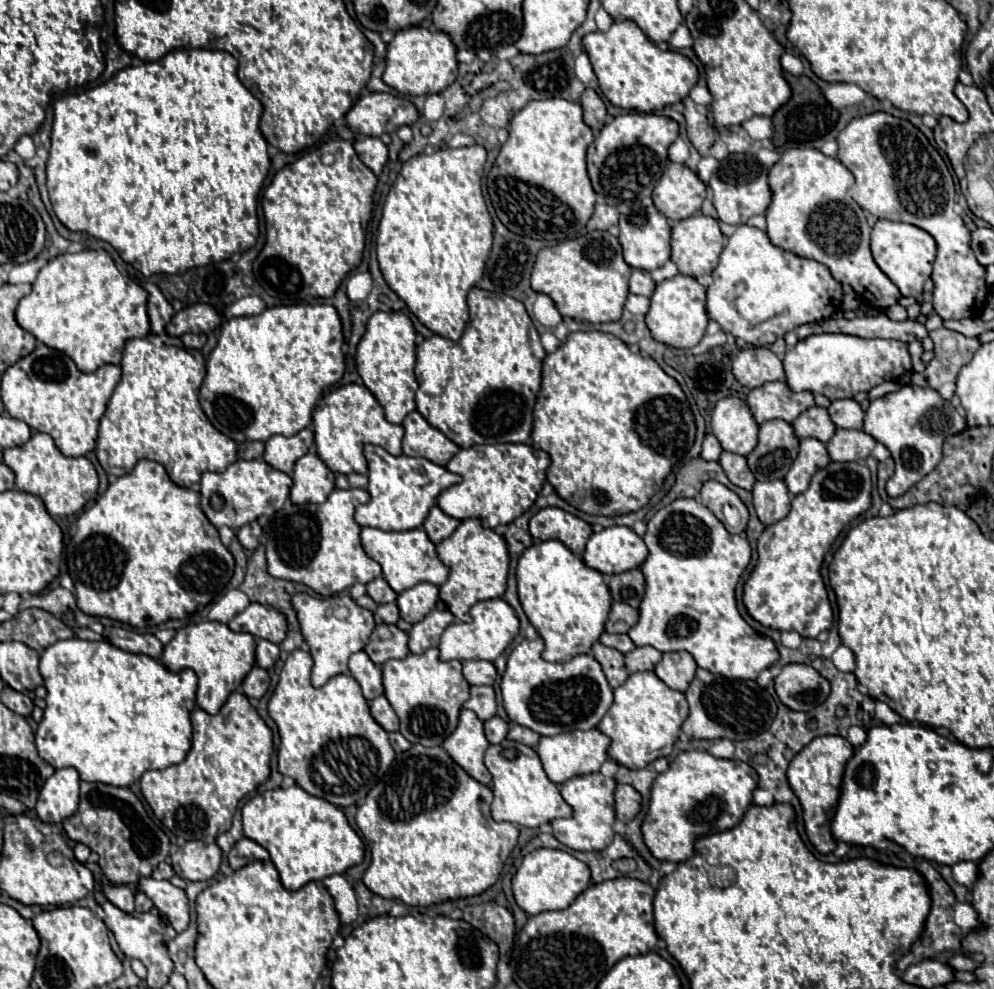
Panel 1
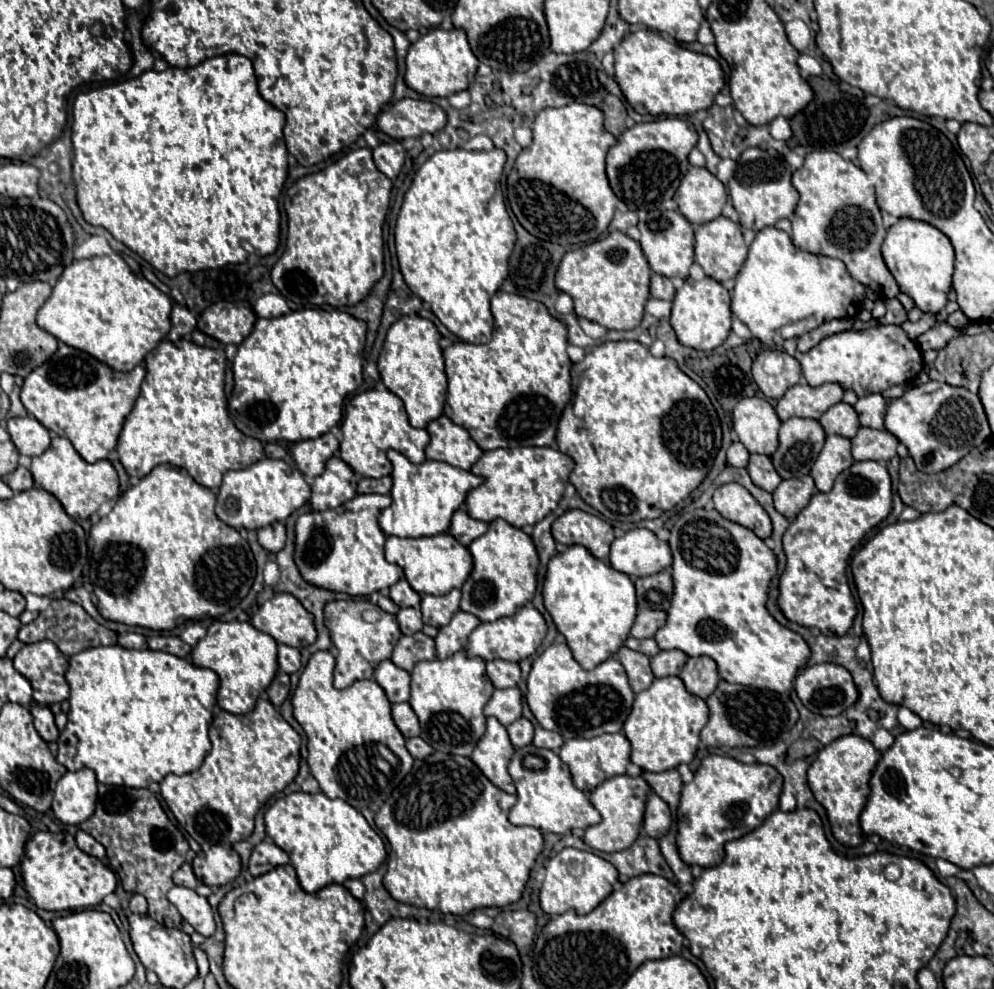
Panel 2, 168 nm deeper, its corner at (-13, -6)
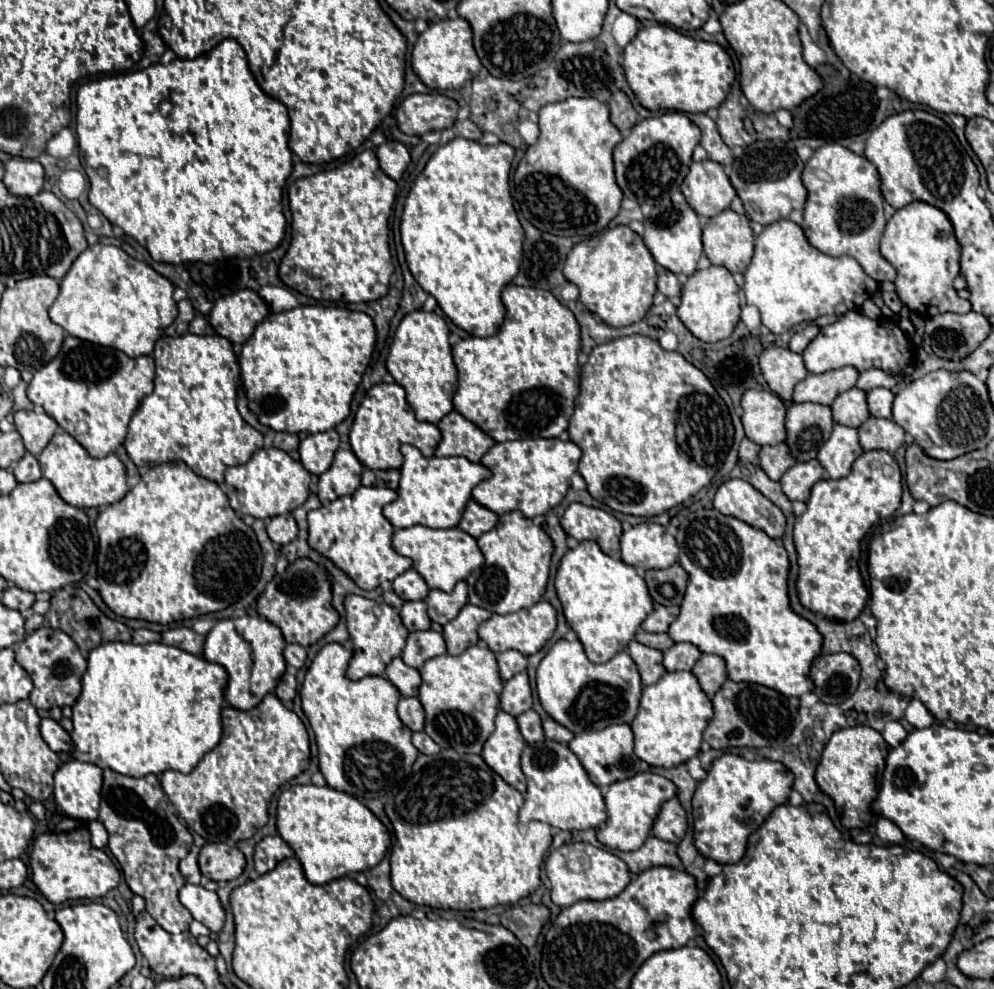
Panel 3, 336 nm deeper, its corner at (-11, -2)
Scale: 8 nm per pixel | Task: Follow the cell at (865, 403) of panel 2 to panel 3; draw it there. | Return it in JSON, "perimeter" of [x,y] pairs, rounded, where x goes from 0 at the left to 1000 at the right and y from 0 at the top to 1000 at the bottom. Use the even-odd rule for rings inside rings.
{"perimeter":[[[880,391],[880,393],[874,393],[872,395],[874,420],[896,424],[896,407],[898,407],[898,397],[894,393]]]}

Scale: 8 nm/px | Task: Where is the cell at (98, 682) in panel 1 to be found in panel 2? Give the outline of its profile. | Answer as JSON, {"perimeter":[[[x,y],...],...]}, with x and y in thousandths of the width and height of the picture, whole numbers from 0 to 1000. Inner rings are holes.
{"perimeter":[[[120,652],[114,654],[94,654],[88,658],[81,658],[79,662],[73,662],[69,666],[69,678],[67,678],[67,689],[71,695],[71,719],[69,719],[69,729],[67,735],[61,739],[61,745],[57,749],[57,769],[65,774],[69,780],[79,780],[84,776],[90,776],[96,780],[100,792],[108,794],[126,794],[126,796],[148,796],[154,790],[162,790],[166,784],[186,784],[202,776],[206,763],[212,759],[212,749],[210,749],[210,733],[214,729],[214,717],[218,713],[218,697],[220,697],[220,685],[212,676],[204,676],[194,672],[188,666],[182,666],[178,662],[166,660],[166,658],[136,658],[136,656],[124,656]]]}

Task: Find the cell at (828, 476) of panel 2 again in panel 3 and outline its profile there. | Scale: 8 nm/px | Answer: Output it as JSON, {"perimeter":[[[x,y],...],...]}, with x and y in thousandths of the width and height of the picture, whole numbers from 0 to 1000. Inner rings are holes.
{"perimeter":[[[840,430],[834,446],[822,458],[822,466],[830,474],[834,484],[846,484],[854,478],[858,466],[868,458],[864,452],[862,434]]]}

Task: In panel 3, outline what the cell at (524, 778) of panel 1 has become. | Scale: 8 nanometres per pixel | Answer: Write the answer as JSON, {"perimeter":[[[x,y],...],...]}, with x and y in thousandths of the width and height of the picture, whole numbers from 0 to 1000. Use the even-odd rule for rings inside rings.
{"perimeter":[[[542,749],[528,753],[524,763],[524,780],[530,788],[530,802],[526,816],[522,818],[524,832],[546,830],[560,838],[597,838],[609,832],[611,820],[603,796],[599,796],[582,767],[572,759],[568,751]]]}

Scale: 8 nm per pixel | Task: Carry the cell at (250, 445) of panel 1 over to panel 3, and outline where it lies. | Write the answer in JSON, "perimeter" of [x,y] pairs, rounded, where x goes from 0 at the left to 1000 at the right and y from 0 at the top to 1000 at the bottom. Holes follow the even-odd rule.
{"perimeter":[[[277,438],[277,444],[275,444],[275,450],[279,454],[285,454],[285,456],[295,456],[301,452],[301,442],[299,440],[293,440],[293,438]]]}

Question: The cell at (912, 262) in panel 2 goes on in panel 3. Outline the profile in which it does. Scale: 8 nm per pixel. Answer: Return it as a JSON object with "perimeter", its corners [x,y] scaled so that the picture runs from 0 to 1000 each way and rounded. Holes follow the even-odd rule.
{"perimeter":[[[921,203],[900,213],[886,240],[886,258],[902,274],[900,290],[906,304],[925,321],[935,323],[951,314],[977,314],[975,304],[965,302],[963,294],[959,292],[959,282],[965,278],[965,248],[955,221],[943,209]]]}

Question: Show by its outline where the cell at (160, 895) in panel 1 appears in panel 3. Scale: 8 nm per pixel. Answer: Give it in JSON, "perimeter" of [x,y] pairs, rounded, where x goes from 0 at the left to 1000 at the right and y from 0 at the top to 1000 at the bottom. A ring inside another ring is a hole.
{"perimeter":[[[186,893],[180,901],[180,911],[196,931],[204,933],[210,941],[222,941],[226,933],[226,921],[216,901],[208,901],[202,895]]]}

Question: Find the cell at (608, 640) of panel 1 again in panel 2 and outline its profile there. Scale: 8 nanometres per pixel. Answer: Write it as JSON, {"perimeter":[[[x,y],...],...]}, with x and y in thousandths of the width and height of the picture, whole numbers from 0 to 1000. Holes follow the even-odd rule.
{"perimeter":[[[633,644],[629,652],[631,652],[633,656],[639,656],[639,658],[651,662],[651,664],[657,664],[657,662],[661,662],[661,660],[665,658],[665,656],[661,654],[659,646],[639,646],[639,644]]]}

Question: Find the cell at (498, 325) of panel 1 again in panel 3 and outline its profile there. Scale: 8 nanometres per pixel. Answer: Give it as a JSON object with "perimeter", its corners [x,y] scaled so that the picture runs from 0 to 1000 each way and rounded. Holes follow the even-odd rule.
{"perimeter":[[[510,288],[504,296],[504,304],[508,310],[508,323],[500,339],[488,343],[470,341],[456,351],[456,365],[462,375],[456,412],[498,446],[562,442],[570,434],[570,426],[576,420],[578,401],[582,397],[585,373],[580,357],[585,353],[585,343],[578,319],[566,310],[554,294],[536,290]]]}

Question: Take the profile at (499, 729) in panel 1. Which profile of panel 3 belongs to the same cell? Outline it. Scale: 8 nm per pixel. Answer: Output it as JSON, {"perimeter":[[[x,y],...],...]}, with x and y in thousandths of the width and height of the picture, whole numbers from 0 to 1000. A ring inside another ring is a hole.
{"perimeter":[[[536,717],[520,723],[520,733],[522,733],[522,739],[524,739],[524,743],[526,743],[526,747],[528,747],[530,751],[546,749],[544,727],[542,727],[542,723],[540,723]]]}

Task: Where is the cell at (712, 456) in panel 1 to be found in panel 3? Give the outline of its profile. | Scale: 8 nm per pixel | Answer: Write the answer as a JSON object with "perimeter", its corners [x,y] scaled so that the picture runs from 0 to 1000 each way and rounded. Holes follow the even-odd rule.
{"perimeter":[[[747,444],[745,450],[743,450],[743,464],[749,464],[749,466],[756,466],[756,468],[762,468],[762,458],[764,458],[764,450],[760,450],[758,446],[754,444]]]}

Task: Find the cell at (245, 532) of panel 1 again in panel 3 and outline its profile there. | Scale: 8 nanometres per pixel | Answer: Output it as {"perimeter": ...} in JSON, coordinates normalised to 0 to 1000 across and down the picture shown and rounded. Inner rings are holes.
{"perimeter":[[[293,521],[289,523],[275,523],[269,527],[269,541],[275,549],[279,551],[289,551],[291,547],[297,545],[299,541],[299,531],[297,531],[297,525]]]}

